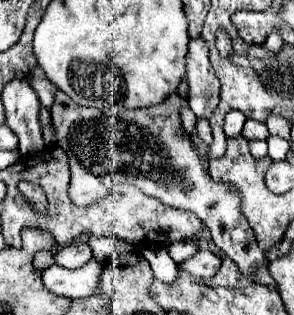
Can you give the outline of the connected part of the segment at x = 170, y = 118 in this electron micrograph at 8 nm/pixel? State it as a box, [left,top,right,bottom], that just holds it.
[50,90,264,280]

